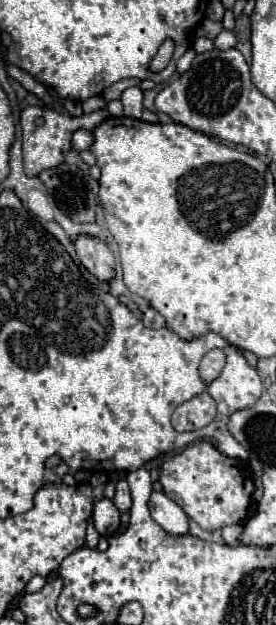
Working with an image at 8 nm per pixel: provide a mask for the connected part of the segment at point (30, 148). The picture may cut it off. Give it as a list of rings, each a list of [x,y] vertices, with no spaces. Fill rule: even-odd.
[[[25,107],[21,111],[21,129],[23,129],[23,165],[25,165],[25,173],[29,177],[39,175],[43,169],[53,169],[55,165],[63,163],[65,153],[71,149],[71,137],[77,129],[91,129],[89,121],[97,121],[97,125],[101,121],[105,121],[105,109],[93,111],[89,115],[81,115],[81,117],[71,117],[71,115],[63,115],[57,113],[55,109],[49,107]]]

